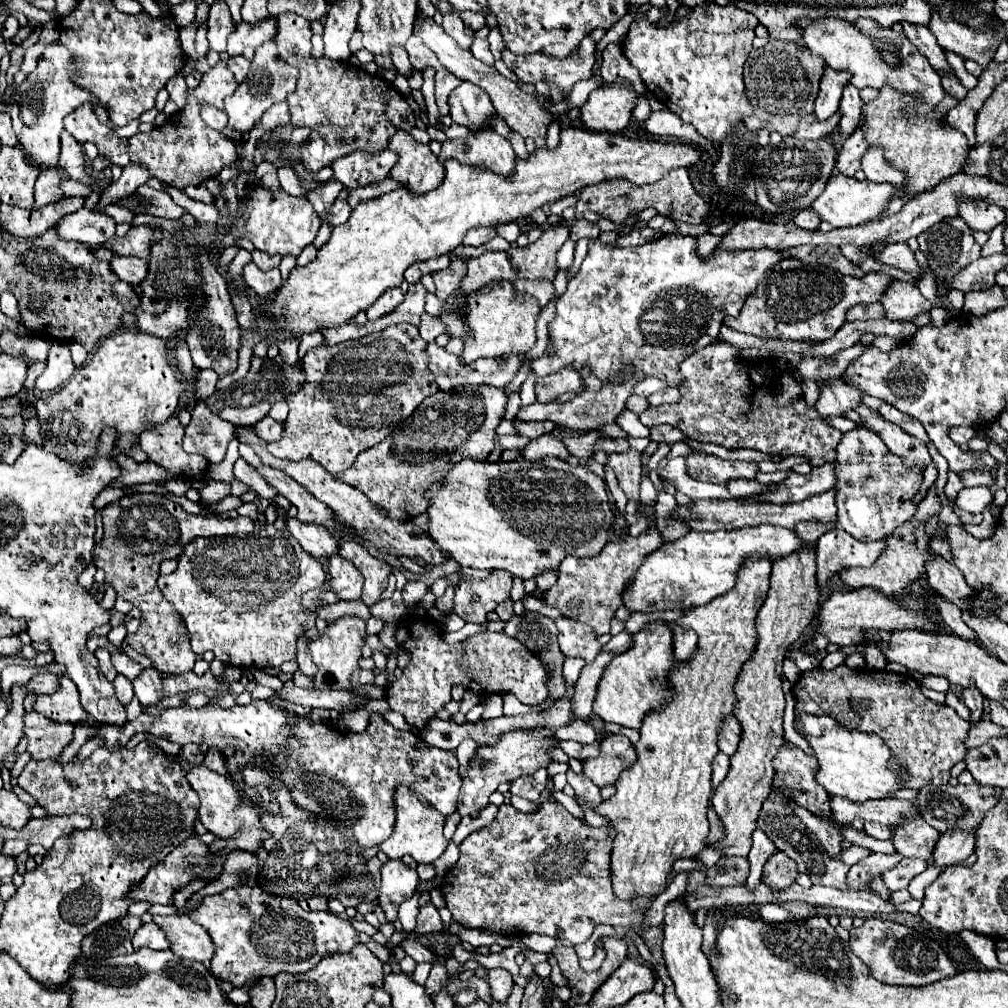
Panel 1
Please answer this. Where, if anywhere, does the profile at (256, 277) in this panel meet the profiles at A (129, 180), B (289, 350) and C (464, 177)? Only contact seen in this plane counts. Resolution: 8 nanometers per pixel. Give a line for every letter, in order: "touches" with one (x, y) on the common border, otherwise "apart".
A: apart
B: apart
C: touches (276, 289)

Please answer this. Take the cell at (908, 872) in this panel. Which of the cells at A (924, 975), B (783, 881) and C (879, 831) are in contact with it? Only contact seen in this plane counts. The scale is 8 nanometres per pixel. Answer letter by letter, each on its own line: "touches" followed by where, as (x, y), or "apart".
A: apart
B: apart
C: apart

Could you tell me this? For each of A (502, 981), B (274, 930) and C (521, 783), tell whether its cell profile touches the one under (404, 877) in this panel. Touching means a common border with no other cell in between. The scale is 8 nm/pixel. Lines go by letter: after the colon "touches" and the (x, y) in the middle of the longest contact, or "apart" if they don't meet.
A: apart
B: apart
C: apart

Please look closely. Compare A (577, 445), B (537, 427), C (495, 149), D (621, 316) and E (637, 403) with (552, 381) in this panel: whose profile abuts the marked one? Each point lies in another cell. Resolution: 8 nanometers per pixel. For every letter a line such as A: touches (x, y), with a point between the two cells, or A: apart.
A: apart
B: apart
C: apart
D: touches (558, 370)
E: apart

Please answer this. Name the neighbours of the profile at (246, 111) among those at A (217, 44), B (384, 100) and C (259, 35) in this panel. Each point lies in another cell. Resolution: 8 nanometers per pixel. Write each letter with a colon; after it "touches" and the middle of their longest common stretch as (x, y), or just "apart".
A: apart
B: touches (288, 65)
C: touches (264, 43)

